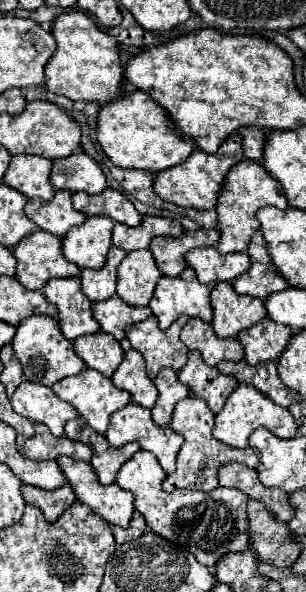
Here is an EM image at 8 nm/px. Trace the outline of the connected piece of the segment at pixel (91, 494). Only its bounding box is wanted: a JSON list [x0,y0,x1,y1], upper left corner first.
[56,455,134,527]

